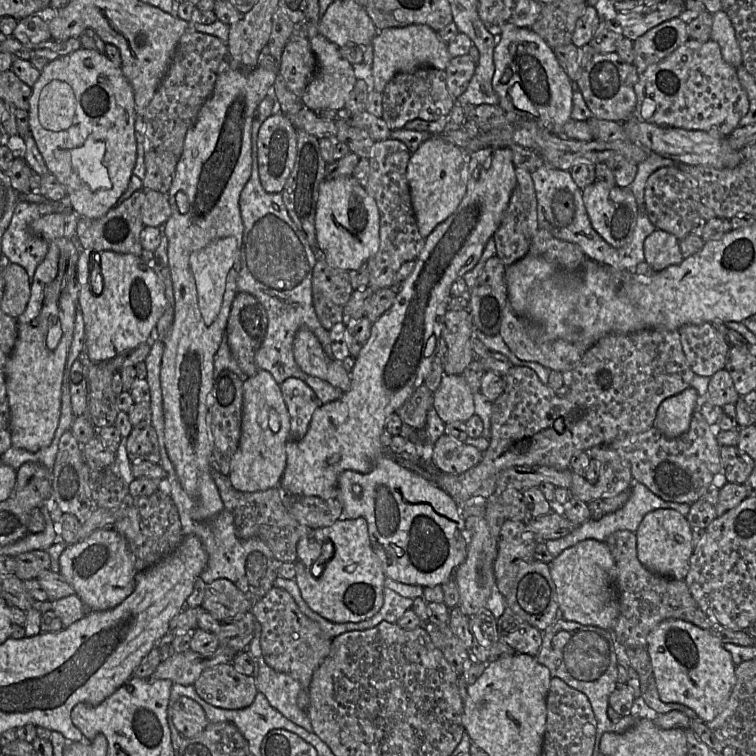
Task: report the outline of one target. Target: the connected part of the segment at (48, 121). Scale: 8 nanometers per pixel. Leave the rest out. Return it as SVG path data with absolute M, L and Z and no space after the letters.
M60 80L46 84L39 96L38 116L41 125L50 131L68 129L75 116L71 86Z

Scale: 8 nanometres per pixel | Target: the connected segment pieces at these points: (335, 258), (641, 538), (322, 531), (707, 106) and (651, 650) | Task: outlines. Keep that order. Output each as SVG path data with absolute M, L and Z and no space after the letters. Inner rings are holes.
M353 177L325 179L320 185L315 218L318 246L331 266L357 270L374 256L380 245L380 216L375 200Z
M659 509L647 513L637 531L637 556L650 571L676 580L684 580L690 568L690 558L694 547L692 528L686 517L672 509Z
M341 518L330 526L311 530L297 545L295 582L311 610L334 623L358 623L373 617L382 607L386 575L373 551L364 518ZM331 542L333 556L323 565L319 577L312 575L313 564L320 558L323 546Z
M690 38L668 57L640 72L634 90L637 97L634 116L639 121L663 127L714 132L727 137L749 110L747 93L739 82L736 68L723 59L720 46L711 39L700 42Z
M669 619L651 631L646 650L663 702L683 704L705 723L712 721L723 710L736 683L736 665L719 638L690 622Z

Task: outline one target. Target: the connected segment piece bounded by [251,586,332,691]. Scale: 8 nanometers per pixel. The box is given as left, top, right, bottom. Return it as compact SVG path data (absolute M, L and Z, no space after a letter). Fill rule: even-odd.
M276 586L252 605L251 612L261 626L260 646L267 665L288 674L308 691L313 673L330 653L332 639L301 612L287 591Z

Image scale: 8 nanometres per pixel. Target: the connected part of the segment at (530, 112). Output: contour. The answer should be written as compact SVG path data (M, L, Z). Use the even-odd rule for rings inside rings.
M530 28L506 29L497 37L493 60L495 72L492 85L499 96L499 105L521 118L535 119L555 134L562 135L564 125L572 119L574 83L560 66L553 49Z

